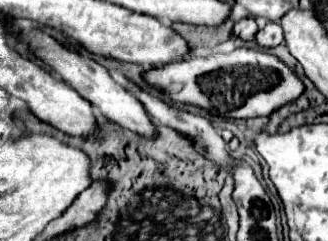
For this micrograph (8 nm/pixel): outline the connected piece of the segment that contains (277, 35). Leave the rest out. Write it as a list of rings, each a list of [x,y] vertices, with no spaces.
[[[267,22],[267,24],[257,32],[255,40],[257,40],[257,44],[259,44],[261,48],[275,48],[275,46],[279,46],[279,44],[283,42],[283,30],[281,30],[281,26],[275,24],[275,22]]]

